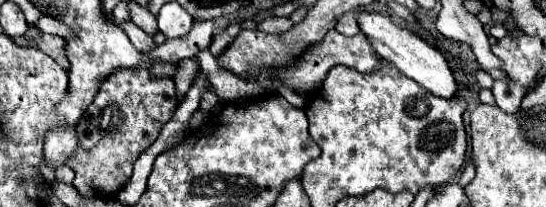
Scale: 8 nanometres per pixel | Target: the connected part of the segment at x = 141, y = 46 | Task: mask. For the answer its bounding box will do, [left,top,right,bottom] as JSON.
[116,21,154,51]

